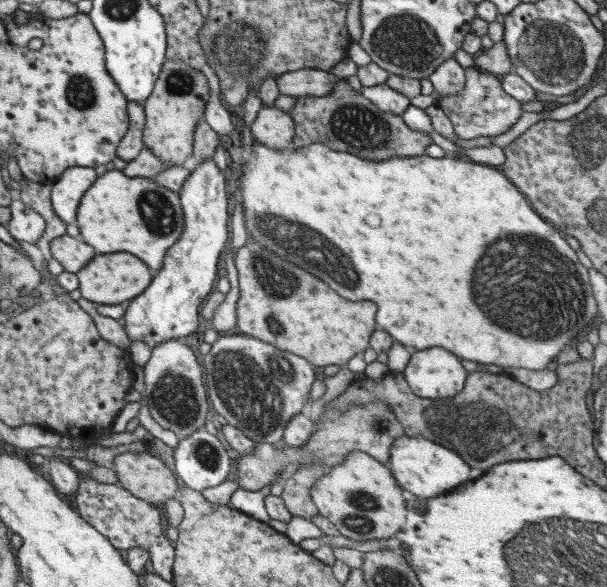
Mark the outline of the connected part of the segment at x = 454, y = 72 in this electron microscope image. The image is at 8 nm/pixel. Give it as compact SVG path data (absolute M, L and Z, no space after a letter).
M454 58L444 60L426 78L433 86L432 93L439 97L451 97L463 91L465 75L464 68L461 67Z

